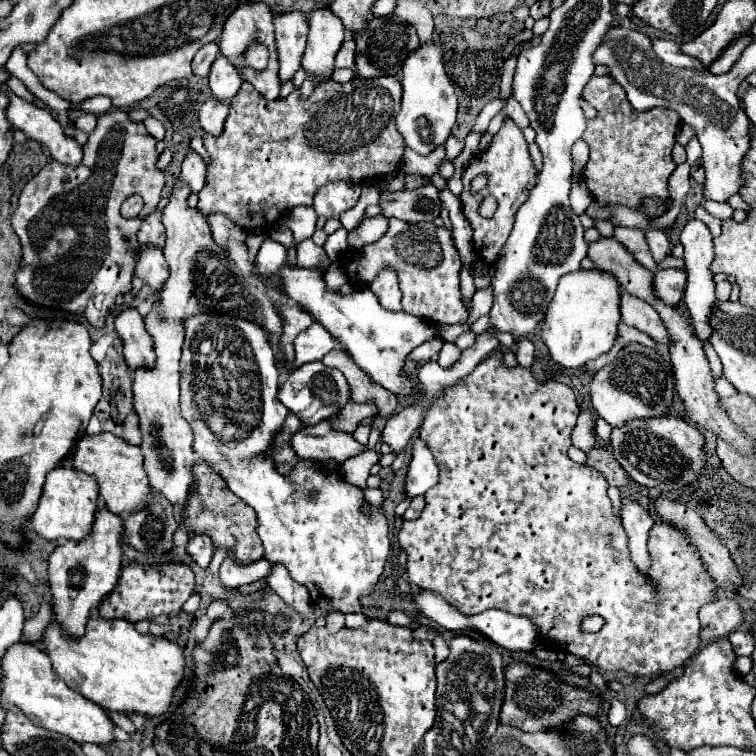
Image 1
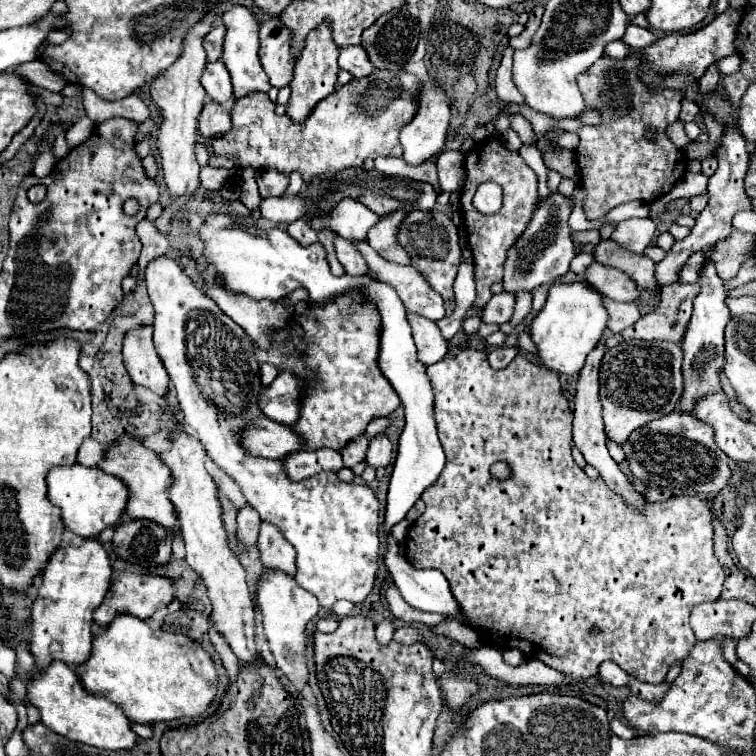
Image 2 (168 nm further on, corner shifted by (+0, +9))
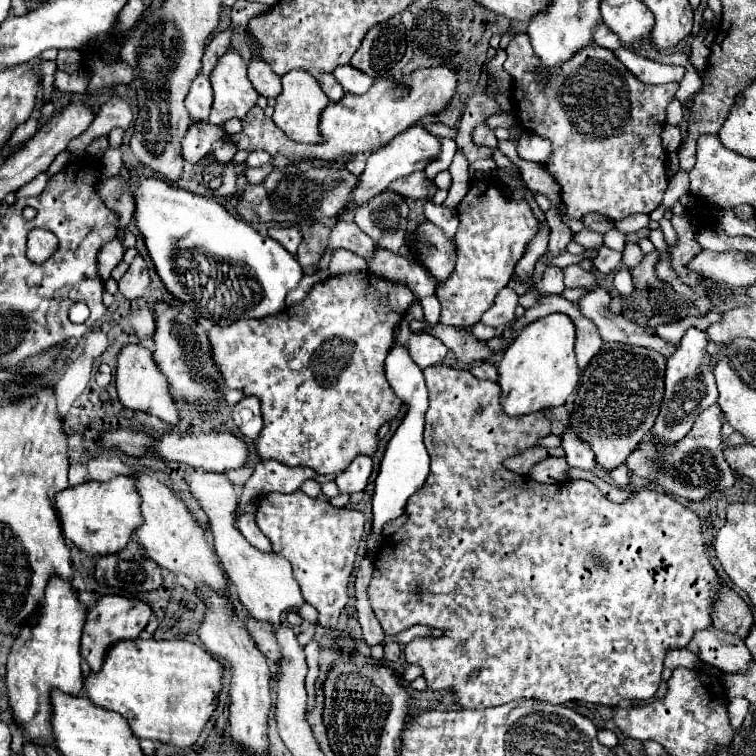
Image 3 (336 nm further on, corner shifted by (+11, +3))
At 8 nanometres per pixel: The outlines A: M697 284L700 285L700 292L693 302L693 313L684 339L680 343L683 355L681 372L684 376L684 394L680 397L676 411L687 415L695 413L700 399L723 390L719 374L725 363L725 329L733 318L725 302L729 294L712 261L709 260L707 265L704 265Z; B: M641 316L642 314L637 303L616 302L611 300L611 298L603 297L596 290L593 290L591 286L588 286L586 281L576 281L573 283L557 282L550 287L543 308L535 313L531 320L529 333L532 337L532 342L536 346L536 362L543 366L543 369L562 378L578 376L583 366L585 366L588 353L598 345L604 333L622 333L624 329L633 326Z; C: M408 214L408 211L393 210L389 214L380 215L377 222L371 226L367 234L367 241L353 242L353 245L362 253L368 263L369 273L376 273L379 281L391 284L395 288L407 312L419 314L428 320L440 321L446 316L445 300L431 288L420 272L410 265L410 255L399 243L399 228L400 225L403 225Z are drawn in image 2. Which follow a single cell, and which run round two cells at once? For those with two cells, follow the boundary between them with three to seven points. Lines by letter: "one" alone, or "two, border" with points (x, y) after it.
A: one
B: two, border (603, 297), (602, 305), (607, 311), (607, 331)
C: two, border (367, 240), (367, 243), (385, 259), (409, 264)

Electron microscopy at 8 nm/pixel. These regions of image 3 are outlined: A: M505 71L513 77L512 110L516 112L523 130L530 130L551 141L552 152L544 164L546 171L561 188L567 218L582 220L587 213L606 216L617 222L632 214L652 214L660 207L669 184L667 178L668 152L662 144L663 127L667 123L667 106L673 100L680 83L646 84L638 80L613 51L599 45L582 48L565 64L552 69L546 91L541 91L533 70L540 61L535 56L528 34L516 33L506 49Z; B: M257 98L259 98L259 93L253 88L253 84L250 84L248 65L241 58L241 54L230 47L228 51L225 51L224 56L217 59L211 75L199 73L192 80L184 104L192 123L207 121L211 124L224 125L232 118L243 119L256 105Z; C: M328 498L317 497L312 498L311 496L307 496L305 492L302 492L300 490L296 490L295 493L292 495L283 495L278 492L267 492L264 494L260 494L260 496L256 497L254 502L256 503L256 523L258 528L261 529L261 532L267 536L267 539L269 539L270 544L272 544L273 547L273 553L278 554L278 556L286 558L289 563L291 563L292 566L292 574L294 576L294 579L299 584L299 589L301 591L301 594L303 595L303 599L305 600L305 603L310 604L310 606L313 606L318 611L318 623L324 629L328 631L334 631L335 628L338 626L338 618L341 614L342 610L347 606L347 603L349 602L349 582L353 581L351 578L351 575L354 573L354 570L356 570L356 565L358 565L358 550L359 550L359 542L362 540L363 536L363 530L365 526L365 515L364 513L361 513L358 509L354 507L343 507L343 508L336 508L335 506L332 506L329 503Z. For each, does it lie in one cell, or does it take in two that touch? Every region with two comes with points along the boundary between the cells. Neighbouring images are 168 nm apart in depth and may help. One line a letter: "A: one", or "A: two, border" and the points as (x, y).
A: one
B: two, border (210, 75), (209, 80), (212, 87), (213, 100), (206, 120)
C: one

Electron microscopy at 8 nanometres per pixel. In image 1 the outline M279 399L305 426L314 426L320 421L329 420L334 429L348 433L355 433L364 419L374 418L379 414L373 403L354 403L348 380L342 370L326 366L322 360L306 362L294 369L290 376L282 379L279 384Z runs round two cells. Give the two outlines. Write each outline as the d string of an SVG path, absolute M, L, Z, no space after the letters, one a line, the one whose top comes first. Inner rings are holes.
M320 360L306 362L294 369L290 376L282 379L279 384L279 399L289 411L305 423L305 426L314 426L320 421L337 417L344 405L351 400L351 390L340 368L326 366Z
M349 400L338 416L329 419L329 422L332 422L334 429L355 433L364 419L374 418L377 414L379 414L378 408L373 403L359 404Z

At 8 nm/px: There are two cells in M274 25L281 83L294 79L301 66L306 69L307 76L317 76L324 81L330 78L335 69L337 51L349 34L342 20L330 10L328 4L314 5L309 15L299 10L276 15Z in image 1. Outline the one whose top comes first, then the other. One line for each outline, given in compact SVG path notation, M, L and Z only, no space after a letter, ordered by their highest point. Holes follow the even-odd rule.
M328 4L314 5L308 18L309 32L302 67L307 76L317 76L325 81L334 72L337 51L349 34Z
M291 10L287 14L276 15L275 43L279 57L280 82L295 78L295 73L302 66L307 37L309 18L304 11Z

